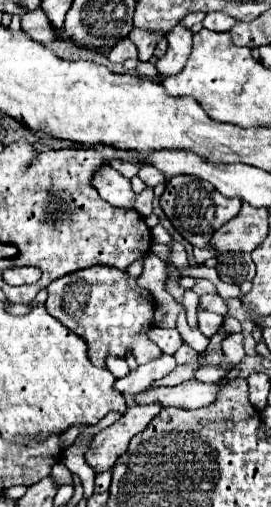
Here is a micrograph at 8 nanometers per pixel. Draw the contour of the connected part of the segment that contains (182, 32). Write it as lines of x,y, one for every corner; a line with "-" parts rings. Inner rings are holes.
178,23
178,25
174,25
174,29
170,29
166,39
168,39
168,51
156,63
158,73
164,77
180,73
182,67
186,65
186,59
192,49
192,31
186,29
182,23

